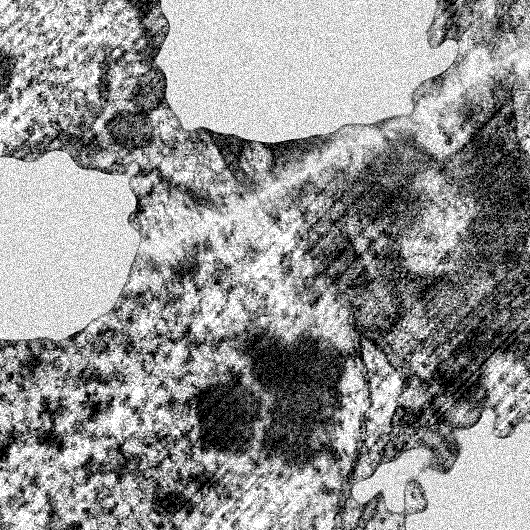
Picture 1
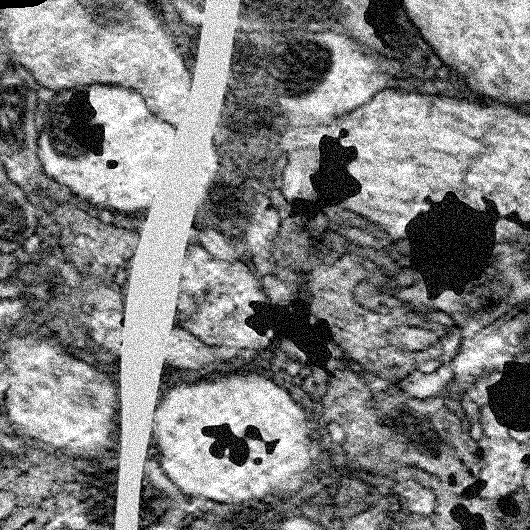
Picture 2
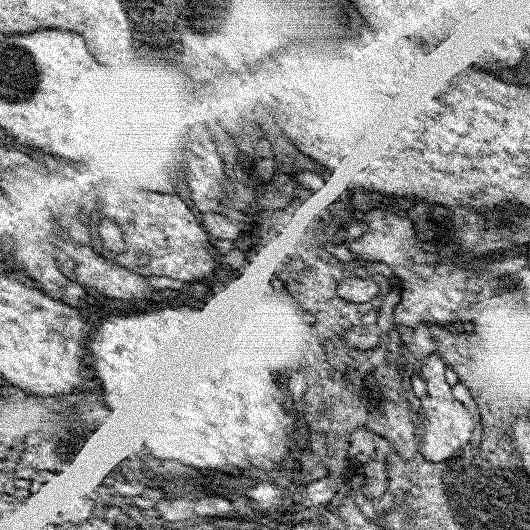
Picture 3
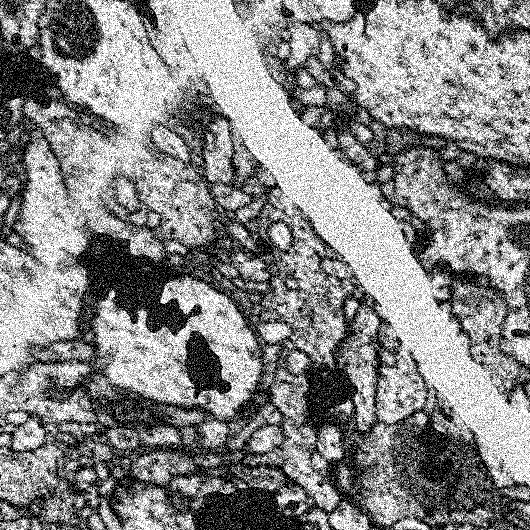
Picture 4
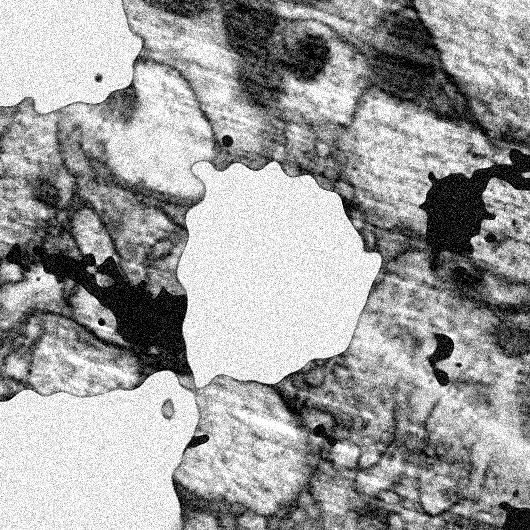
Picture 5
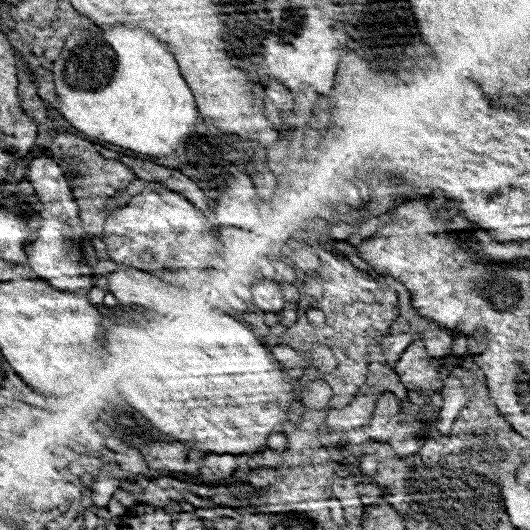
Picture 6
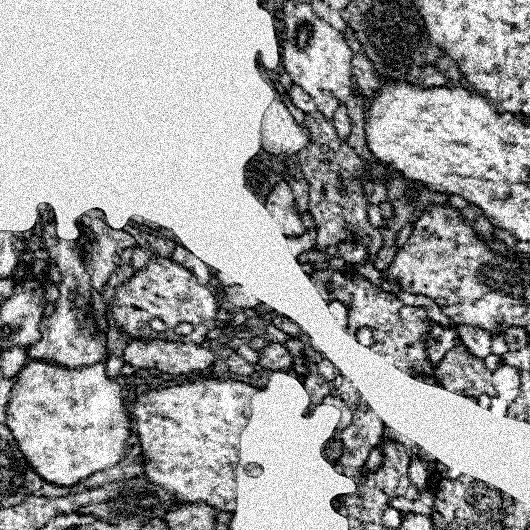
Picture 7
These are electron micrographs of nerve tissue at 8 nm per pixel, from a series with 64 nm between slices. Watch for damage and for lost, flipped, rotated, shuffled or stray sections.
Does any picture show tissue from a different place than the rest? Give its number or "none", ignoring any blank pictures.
1

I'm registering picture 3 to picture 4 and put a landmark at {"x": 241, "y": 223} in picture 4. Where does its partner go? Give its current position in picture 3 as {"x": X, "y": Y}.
{"x": 240, "y": 252}

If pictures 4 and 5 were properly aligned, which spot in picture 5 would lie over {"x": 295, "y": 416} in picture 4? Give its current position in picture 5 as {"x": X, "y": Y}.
{"x": 337, "y": 509}

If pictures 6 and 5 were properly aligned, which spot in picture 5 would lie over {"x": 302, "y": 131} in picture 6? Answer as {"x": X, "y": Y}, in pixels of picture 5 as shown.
{"x": 324, "y": 164}

